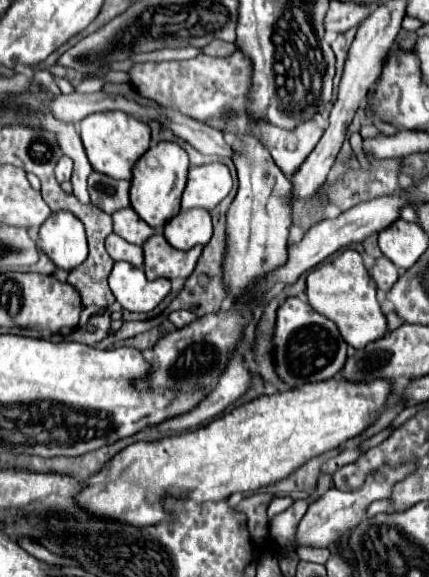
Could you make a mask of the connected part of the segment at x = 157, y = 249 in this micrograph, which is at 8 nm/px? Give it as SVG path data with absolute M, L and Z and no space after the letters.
M153 233L143 243L143 251L145 251L143 271L147 279L159 279L159 277L187 279L193 273L203 247L195 245L195 249L179 251L167 243L163 233Z

